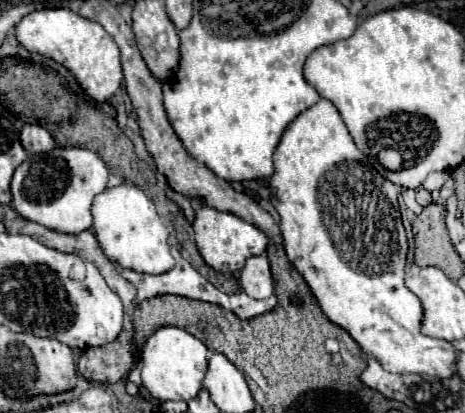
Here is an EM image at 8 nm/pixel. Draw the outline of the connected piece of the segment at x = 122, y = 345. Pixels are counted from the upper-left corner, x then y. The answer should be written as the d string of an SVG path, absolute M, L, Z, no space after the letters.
M125 319L125 327L115 341L103 347L85 349L77 363L79 373L89 381L99 381L99 383L121 381L135 365L131 333L133 333L131 319Z

